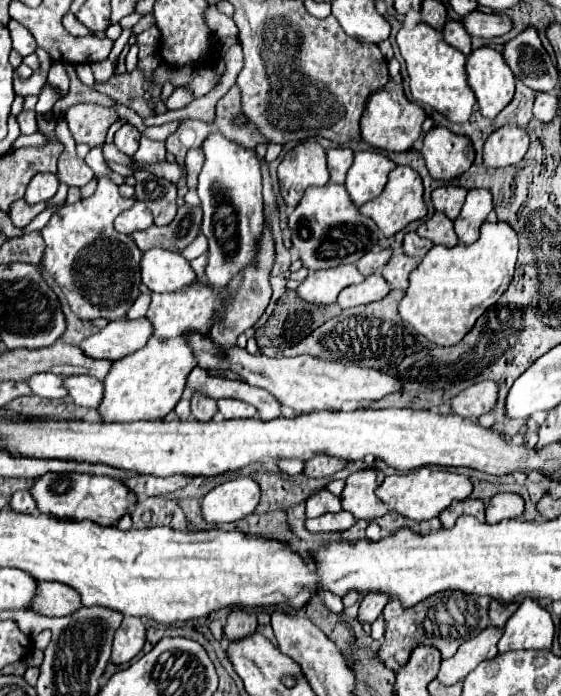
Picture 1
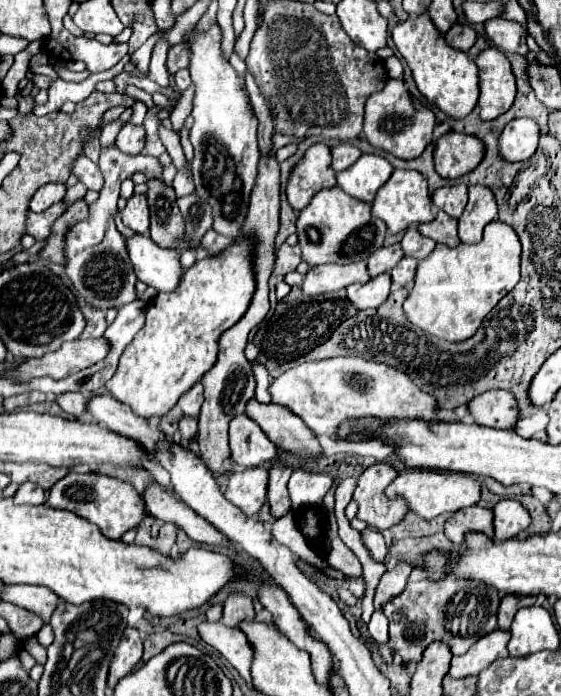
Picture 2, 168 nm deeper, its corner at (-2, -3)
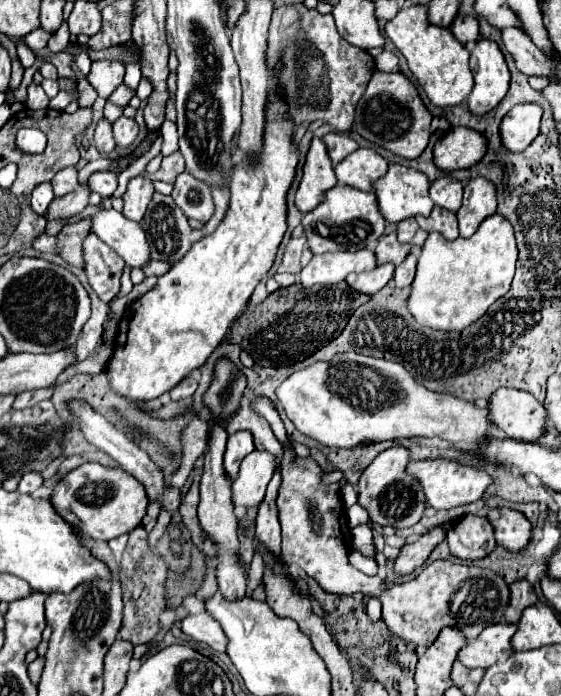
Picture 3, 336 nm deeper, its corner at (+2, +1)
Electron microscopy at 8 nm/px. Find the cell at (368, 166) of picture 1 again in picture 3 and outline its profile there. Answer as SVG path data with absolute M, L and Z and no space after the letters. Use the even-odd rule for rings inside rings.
M357 148L347 160L335 166L337 180L347 186L355 186L361 192L371 192L375 180L387 172L387 160L371 148Z

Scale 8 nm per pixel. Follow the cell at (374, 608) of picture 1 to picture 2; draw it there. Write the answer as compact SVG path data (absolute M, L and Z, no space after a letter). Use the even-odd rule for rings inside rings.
M399 560L393 570L387 570L387 572L381 576L381 582L379 582L377 594L375 594L375 608L377 608L377 610L383 608L383 604L385 604L391 596L397 596L399 592L403 592L411 570L413 570L413 564L411 564L411 562Z

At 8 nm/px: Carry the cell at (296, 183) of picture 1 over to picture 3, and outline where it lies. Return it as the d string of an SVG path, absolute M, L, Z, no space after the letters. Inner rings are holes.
M321 138L311 140L307 160L303 166L303 178L295 192L295 206L299 212L309 212L321 200L321 194L337 184L333 162L327 156L327 148Z

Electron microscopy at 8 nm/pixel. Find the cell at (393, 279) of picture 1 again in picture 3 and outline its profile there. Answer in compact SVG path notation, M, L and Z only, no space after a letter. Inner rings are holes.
M409 252L407 258L403 260L403 264L399 264L399 266L395 268L393 280L395 280L397 288L407 288L407 286L411 286L413 278L415 278L415 264L417 264L417 256L415 256L415 252Z

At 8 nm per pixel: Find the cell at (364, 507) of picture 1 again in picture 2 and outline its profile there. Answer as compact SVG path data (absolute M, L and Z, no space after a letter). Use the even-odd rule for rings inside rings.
M373 464L359 478L353 494L359 504L357 518L365 520L371 528L391 528L399 524L409 512L409 506L403 498L387 498L385 494L385 488L395 478L397 470L389 464Z

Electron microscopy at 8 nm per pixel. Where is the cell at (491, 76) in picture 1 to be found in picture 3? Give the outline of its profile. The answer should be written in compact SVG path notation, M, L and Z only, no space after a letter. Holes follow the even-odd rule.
M479 40L471 50L471 70L475 74L475 88L469 94L469 110L473 114L487 114L493 110L509 90L509 68L503 52L493 40Z

